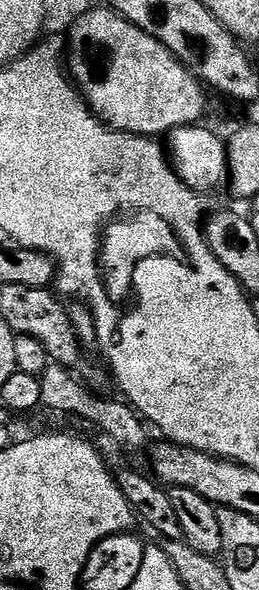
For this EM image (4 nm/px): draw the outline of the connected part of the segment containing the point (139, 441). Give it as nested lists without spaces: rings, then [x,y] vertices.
[[[51,363],[46,372],[40,376],[42,388],[41,407],[47,408],[64,416],[80,418],[104,432],[112,441],[128,449],[136,450],[143,446],[146,440],[146,429],[143,419],[125,401],[98,398],[88,392],[71,374],[67,367]]]

